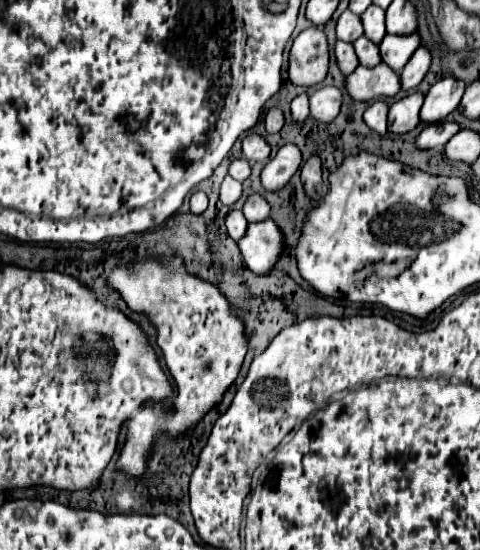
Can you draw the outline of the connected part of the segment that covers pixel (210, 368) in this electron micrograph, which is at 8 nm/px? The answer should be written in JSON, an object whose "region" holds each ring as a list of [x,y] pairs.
{"region":[[[146,257],[136,265],[116,267],[108,281],[120,291],[122,299],[134,311],[144,311],[154,321],[158,327],[156,343],[160,345],[166,365],[178,383],[178,395],[172,399],[176,411],[172,415],[144,409],[130,421],[128,439],[116,467],[138,477],[146,471],[146,455],[158,431],[168,431],[170,435],[188,433],[204,413],[222,399],[224,391],[238,377],[242,367],[246,337],[242,321],[224,295],[208,281],[188,275],[180,257]]]}

